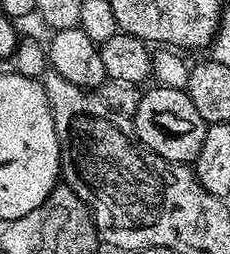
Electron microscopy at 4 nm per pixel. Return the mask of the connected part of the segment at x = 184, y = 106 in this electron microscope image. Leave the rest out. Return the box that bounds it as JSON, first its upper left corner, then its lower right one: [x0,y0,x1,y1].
[133,85,207,164]

